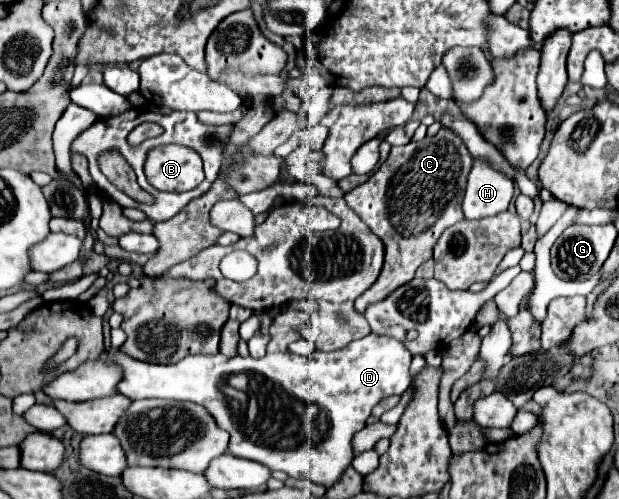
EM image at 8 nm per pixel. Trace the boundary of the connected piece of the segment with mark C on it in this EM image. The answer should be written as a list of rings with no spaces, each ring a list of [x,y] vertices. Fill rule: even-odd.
[[[441,128],[433,138],[425,136],[407,146],[393,146],[389,158],[371,178],[345,194],[349,208],[377,234],[385,244],[385,264],[379,280],[357,298],[355,308],[363,312],[371,302],[379,302],[395,288],[413,280],[415,270],[433,256],[433,248],[449,226],[463,220],[461,200],[467,184],[467,172],[473,158],[465,144],[449,130]]]

